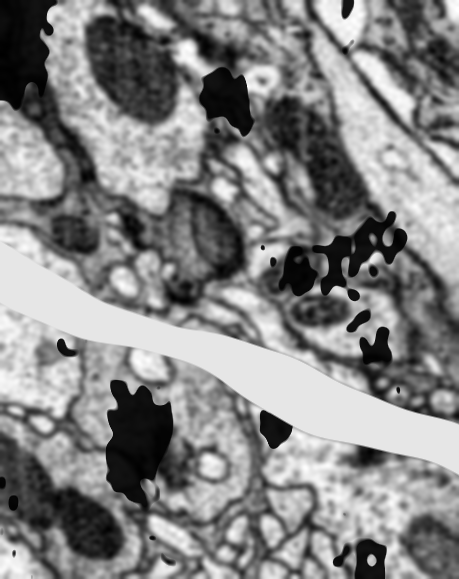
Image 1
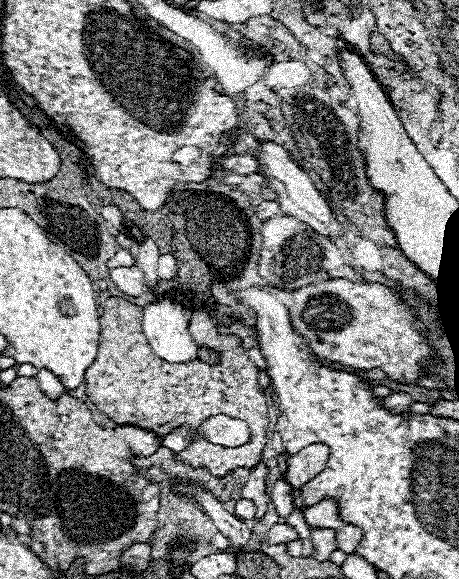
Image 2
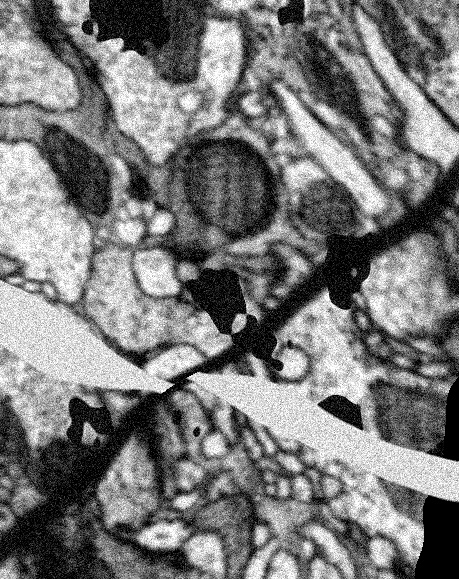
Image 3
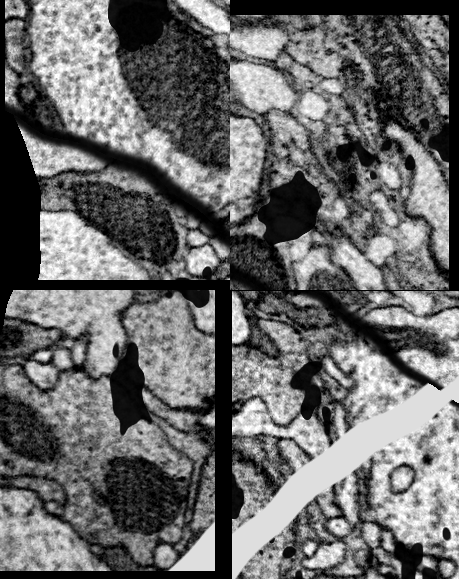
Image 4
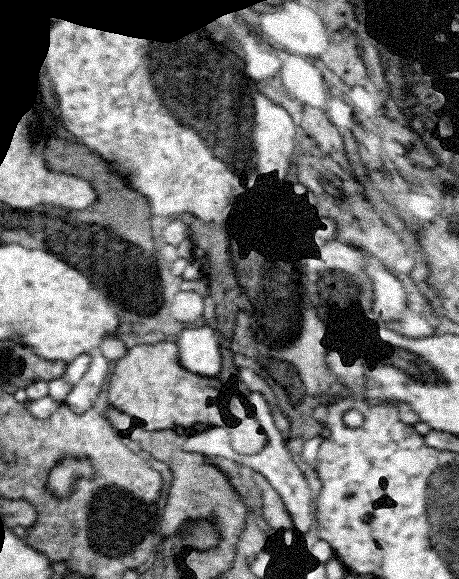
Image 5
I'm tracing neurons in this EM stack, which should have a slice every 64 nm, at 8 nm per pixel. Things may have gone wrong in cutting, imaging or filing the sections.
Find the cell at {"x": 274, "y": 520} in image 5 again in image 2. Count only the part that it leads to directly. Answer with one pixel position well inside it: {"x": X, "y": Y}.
{"x": 132, "y": 385}

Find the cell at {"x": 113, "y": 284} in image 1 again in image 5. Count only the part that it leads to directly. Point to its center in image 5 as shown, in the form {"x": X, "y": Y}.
{"x": 183, "y": 307}

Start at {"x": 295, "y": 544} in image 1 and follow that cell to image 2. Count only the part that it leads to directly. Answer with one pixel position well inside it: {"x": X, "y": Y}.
{"x": 296, "y": 519}

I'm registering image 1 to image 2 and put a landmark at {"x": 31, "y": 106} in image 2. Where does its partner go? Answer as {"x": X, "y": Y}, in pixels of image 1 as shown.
{"x": 40, "y": 119}

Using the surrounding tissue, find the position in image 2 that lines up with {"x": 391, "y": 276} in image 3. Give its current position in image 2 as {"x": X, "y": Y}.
{"x": 408, "y": 347}

